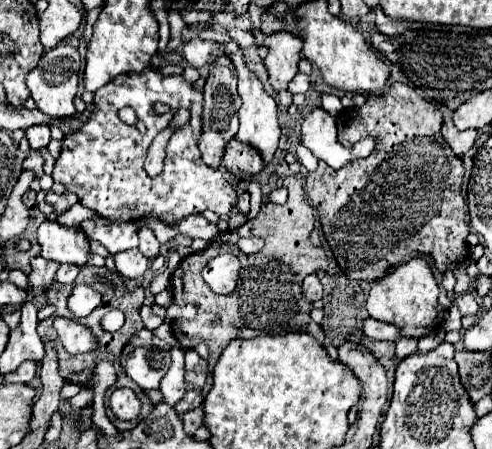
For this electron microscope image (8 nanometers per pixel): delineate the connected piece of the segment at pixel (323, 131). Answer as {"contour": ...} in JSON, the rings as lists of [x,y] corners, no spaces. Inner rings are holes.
{"contour":[[[314,109],[302,123],[302,145],[312,151],[312,155],[326,165],[340,169],[356,157],[366,157],[376,146],[376,140],[367,137],[353,145],[342,147],[336,139],[336,119],[324,109]]]}

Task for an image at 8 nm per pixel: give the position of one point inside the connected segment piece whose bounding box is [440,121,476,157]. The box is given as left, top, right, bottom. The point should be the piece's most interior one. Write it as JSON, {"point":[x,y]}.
{"point":[460,141]}

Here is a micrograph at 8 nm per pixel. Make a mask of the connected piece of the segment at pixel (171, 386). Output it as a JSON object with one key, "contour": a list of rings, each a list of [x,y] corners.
{"contour":[[[172,345],[170,355],[172,355],[172,365],[160,383],[160,393],[166,403],[176,405],[182,399],[184,387],[186,387],[186,383],[184,383],[184,349],[180,345]]]}

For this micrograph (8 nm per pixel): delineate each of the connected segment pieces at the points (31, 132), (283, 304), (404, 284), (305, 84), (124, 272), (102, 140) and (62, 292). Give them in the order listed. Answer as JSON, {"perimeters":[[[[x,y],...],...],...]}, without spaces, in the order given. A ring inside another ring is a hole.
{"perimeters":[[[[36,125],[26,129],[26,137],[32,149],[42,149],[50,143],[50,127],[48,125]]],[[[290,175],[284,179],[284,187],[288,189],[288,201],[284,205],[262,205],[260,213],[256,215],[256,219],[244,223],[242,227],[234,229],[234,231],[226,231],[218,241],[210,243],[204,251],[200,253],[192,253],[188,255],[180,267],[174,271],[172,275],[172,289],[174,289],[174,303],[184,307],[186,303],[194,303],[196,305],[196,317],[194,319],[178,319],[172,323],[172,331],[174,335],[178,337],[178,341],[186,347],[194,347],[196,343],[206,343],[208,347],[208,377],[206,379],[205,386],[202,389],[202,394],[205,397],[213,383],[213,369],[220,357],[220,353],[226,349],[226,345],[232,341],[232,339],[250,339],[250,337],[256,337],[256,335],[282,335],[282,333],[290,333],[290,331],[308,331],[308,335],[316,337],[316,341],[320,341],[320,345],[324,343],[324,331],[320,325],[316,325],[312,319],[310,319],[310,311],[312,311],[312,303],[304,297],[302,293],[302,281],[304,277],[312,275],[312,273],[318,273],[320,269],[326,269],[328,267],[328,259],[326,259],[326,253],[322,247],[314,247],[310,243],[310,233],[314,229],[314,223],[316,223],[316,213],[314,209],[310,207],[306,195],[304,195],[304,181],[302,177],[298,175]],[[242,235],[260,235],[266,245],[262,251],[254,253],[254,255],[244,255],[240,253],[236,247],[234,247],[234,241]],[[218,253],[234,253],[238,255],[238,259],[242,261],[242,279],[236,287],[236,291],[232,295],[216,295],[212,293],[212,289],[208,285],[204,285],[204,279],[200,275],[200,271],[206,267],[206,263],[210,259],[214,259]]],[[[414,257],[408,263],[402,263],[394,267],[392,271],[388,271],[382,279],[374,281],[368,301],[366,301],[366,311],[376,321],[396,325],[402,337],[420,339],[442,323],[444,311],[438,303],[438,295],[440,295],[440,287],[436,285],[426,259]]],[[[298,73],[290,83],[288,83],[288,91],[290,93],[306,93],[310,87],[310,77]]],[[[138,249],[122,251],[114,255],[114,261],[116,261],[116,271],[126,279],[140,279],[148,269],[148,259]]],[[[150,69],[134,75],[118,75],[96,91],[94,103],[98,111],[90,115],[90,121],[80,131],[64,137],[62,153],[52,173],[52,179],[62,183],[66,191],[76,193],[84,207],[114,223],[146,219],[152,215],[162,217],[166,223],[176,223],[188,215],[204,213],[206,209],[220,217],[226,217],[232,211],[236,203],[234,183],[222,171],[206,167],[198,151],[198,139],[202,135],[200,89],[194,89],[182,75],[164,77]],[[156,101],[166,103],[170,111],[154,115],[152,105]],[[128,105],[138,113],[138,127],[130,127],[118,119],[118,109]],[[182,107],[190,111],[190,121],[172,133],[166,145],[164,171],[156,177],[148,177],[142,167],[146,151],[158,131],[164,131]]],[[[54,283],[54,287],[48,291],[48,303],[52,303],[52,305],[56,307],[54,317],[56,317],[56,315],[72,317],[70,311],[66,309],[66,299],[68,299],[70,291],[72,291],[72,285],[58,285],[58,283]]]]}

